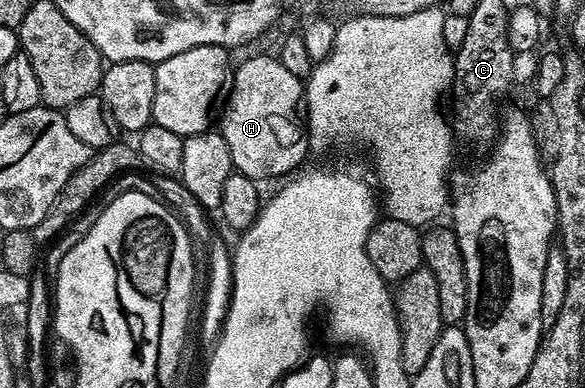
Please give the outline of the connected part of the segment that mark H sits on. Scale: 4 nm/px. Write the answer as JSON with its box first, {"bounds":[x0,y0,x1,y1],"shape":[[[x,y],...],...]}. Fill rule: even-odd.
{"bounds":[220,54,308,182],"shape":[[[253,54],[243,65],[233,69],[225,100],[226,109],[222,112],[220,131],[224,142],[228,142],[228,154],[232,154],[234,171],[252,178],[255,182],[274,180],[277,176],[289,177],[299,167],[297,164],[306,156],[308,132],[304,127],[303,113],[300,111],[304,104],[303,81],[283,66],[277,55]]]}

